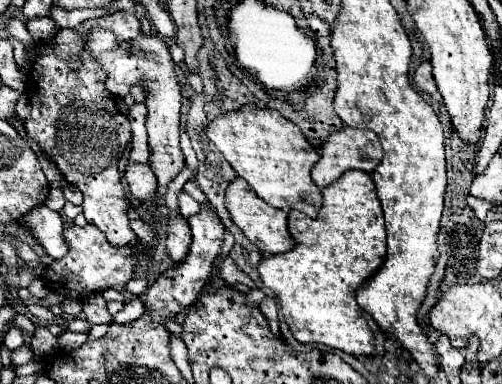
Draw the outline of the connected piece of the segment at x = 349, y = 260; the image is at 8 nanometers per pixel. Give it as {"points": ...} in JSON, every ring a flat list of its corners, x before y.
{"points":[[347,171,335,183,325,187,323,207,317,219,309,219,299,211,289,211,289,233,295,239,295,247,287,253,265,257,257,269,265,287,275,293,293,337,299,343,323,343,355,357,381,357,385,353,385,335,377,325,373,325,371,319,361,319,363,311,355,301,357,289,369,279,369,275,377,273,387,255,383,211,371,175,363,171]]}

